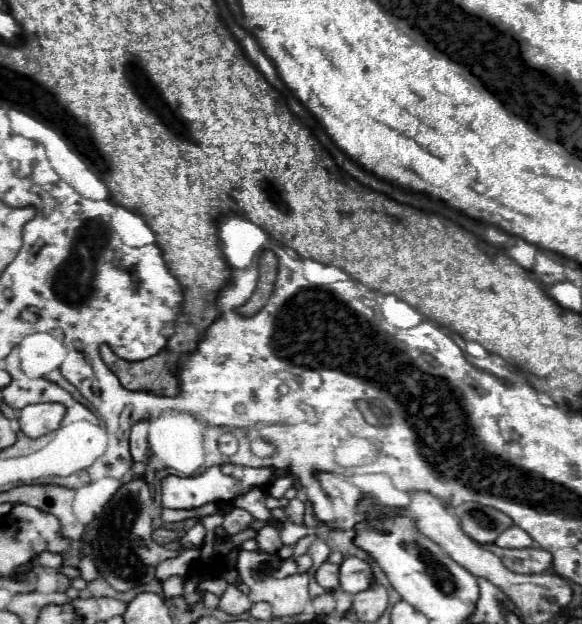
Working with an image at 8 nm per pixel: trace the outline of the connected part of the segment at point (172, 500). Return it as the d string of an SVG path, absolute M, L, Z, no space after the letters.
M210 467L206 473L198 475L198 477L174 477L168 475L162 481L162 505L164 507L172 507L172 509L196 509L200 505L206 503L230 503L236 495L248 491L250 487L256 485L266 485L272 477L274 469L262 467L262 469L252 469L252 467L244 467L244 479L236 481L228 475L222 475L220 467Z

